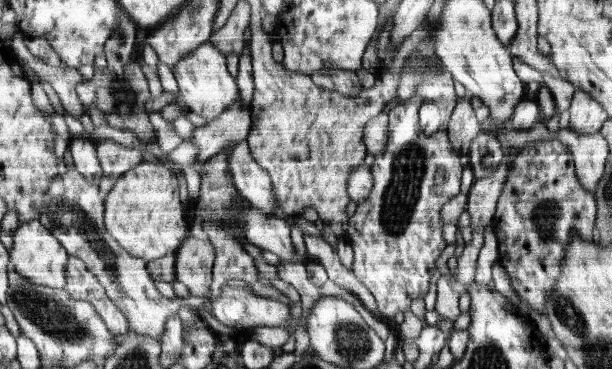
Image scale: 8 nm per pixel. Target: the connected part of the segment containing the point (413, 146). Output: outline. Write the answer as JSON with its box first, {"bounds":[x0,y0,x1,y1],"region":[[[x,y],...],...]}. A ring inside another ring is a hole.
{"bounds":[344,53,464,321],"region":[[[415,53],[406,59],[404,67],[416,69],[416,76],[422,77],[422,83],[413,98],[389,111],[387,147],[369,166],[373,176],[371,193],[358,202],[344,236],[353,248],[351,270],[373,294],[377,310],[389,321],[395,313],[404,313],[414,299],[424,298],[429,291],[435,259],[445,249],[439,211],[460,192],[464,169],[462,158],[448,140],[449,116],[459,101],[454,79],[443,69],[437,74],[427,72],[426,69],[432,68],[425,68],[424,60],[419,60]],[[426,102],[436,104],[443,115],[439,130],[431,135],[425,135],[419,124],[419,107]]]}

